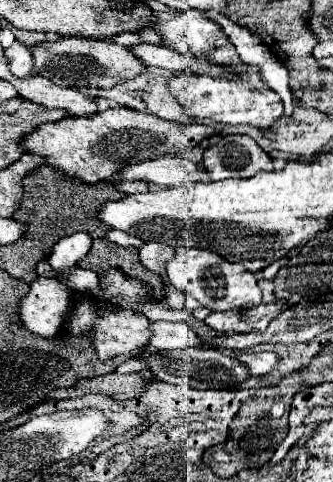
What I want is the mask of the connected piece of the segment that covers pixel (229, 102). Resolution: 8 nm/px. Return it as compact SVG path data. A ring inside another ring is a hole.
M238 63L228 65L224 71L236 75L238 79L214 79L210 75L196 75L190 71L180 71L178 75L168 79L170 93L178 99L178 103L186 109L190 117L196 119L212 119L224 125L252 125L252 127L272 127L282 117L282 99L270 85L260 77L260 69L254 65Z

